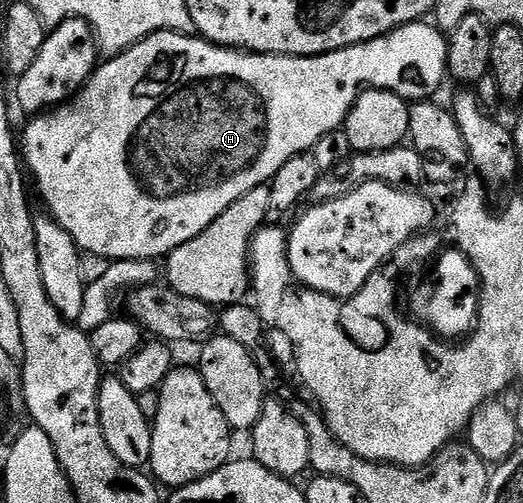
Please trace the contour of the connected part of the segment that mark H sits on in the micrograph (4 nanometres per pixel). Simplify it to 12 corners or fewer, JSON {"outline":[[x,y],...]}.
{"outline":[[407,24],[321,56],[155,32],[33,115],[47,215],[167,257],[365,89],[428,102]]}

